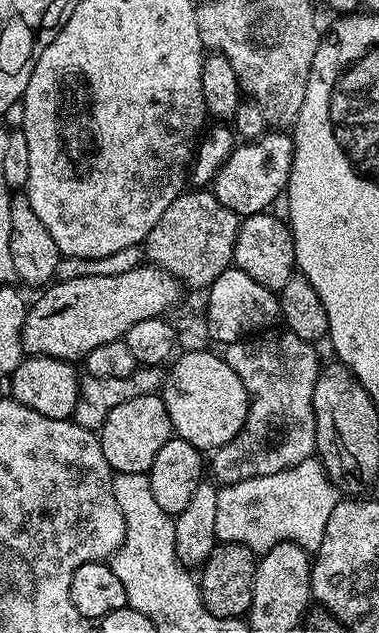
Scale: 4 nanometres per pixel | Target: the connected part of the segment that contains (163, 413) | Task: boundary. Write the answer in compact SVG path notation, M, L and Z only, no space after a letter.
M158 394L136 396L136 400L128 400L112 408L100 431L104 460L108 460L114 474L149 475L152 460L156 460L156 452L164 448L171 436L168 410Z

